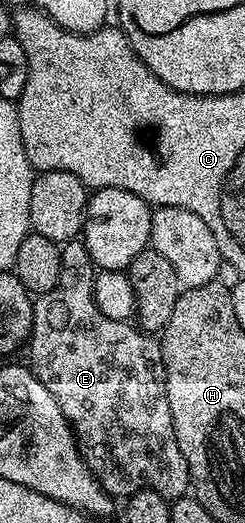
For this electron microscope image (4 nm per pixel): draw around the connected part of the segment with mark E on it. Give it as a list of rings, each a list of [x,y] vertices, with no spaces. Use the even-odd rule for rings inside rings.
[[[81,240],[62,243],[61,276],[59,283],[49,292],[38,295],[33,302],[31,319],[31,362],[29,369],[57,400],[57,408],[67,418],[75,431],[75,443],[79,454],[91,469],[106,494],[116,500],[126,499],[138,490],[152,490],[165,499],[184,497],[191,485],[191,477],[177,448],[177,436],[173,432],[173,416],[169,416],[169,400],[165,388],[165,364],[163,348],[150,333],[139,329],[130,321],[109,320],[93,300],[93,279],[96,271],[91,257]]]

